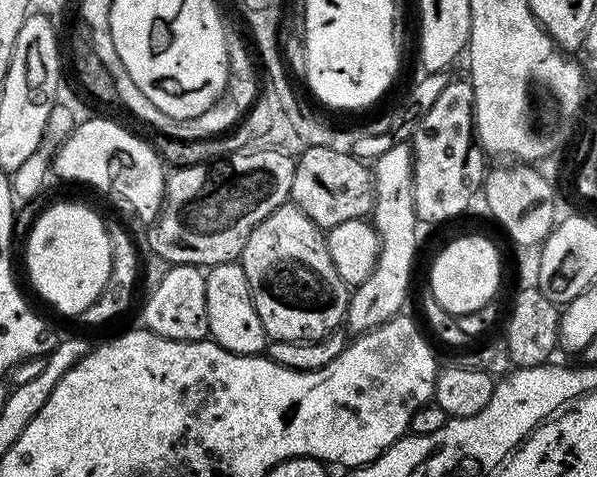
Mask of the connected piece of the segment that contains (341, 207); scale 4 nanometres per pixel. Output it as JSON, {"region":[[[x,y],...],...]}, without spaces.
{"region":[[[309,146],[300,150],[296,158],[296,171],[291,201],[314,224],[327,232],[334,224],[355,218],[367,219],[372,212],[372,171],[353,153],[334,152],[330,146]]]}

